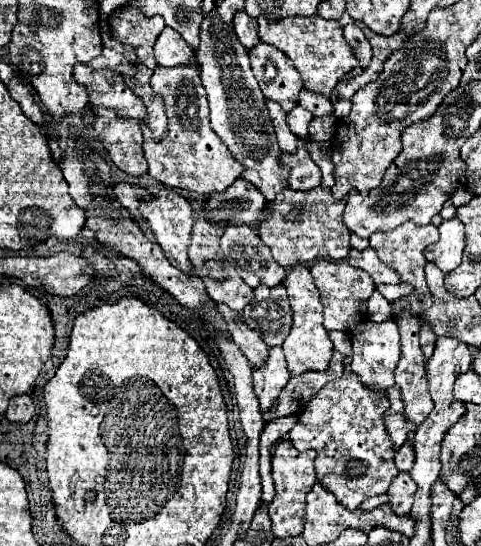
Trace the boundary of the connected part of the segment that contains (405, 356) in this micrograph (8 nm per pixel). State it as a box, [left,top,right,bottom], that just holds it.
[395,313,433,443]

